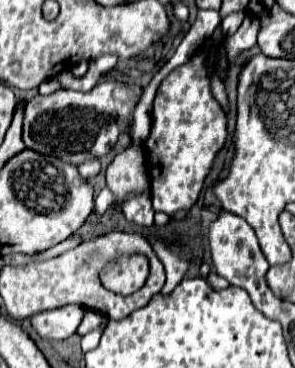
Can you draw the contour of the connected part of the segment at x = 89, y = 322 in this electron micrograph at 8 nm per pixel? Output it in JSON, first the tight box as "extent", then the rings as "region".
{"extent":[77,309,109,335],"region":[[[87,309],[83,321],[81,321],[79,329],[77,329],[77,333],[79,333],[79,335],[85,335],[85,333],[89,333],[89,331],[93,331],[93,329],[99,329],[105,321],[109,321],[109,317],[105,317],[105,315],[101,315],[101,313],[95,313],[95,311]]]}

